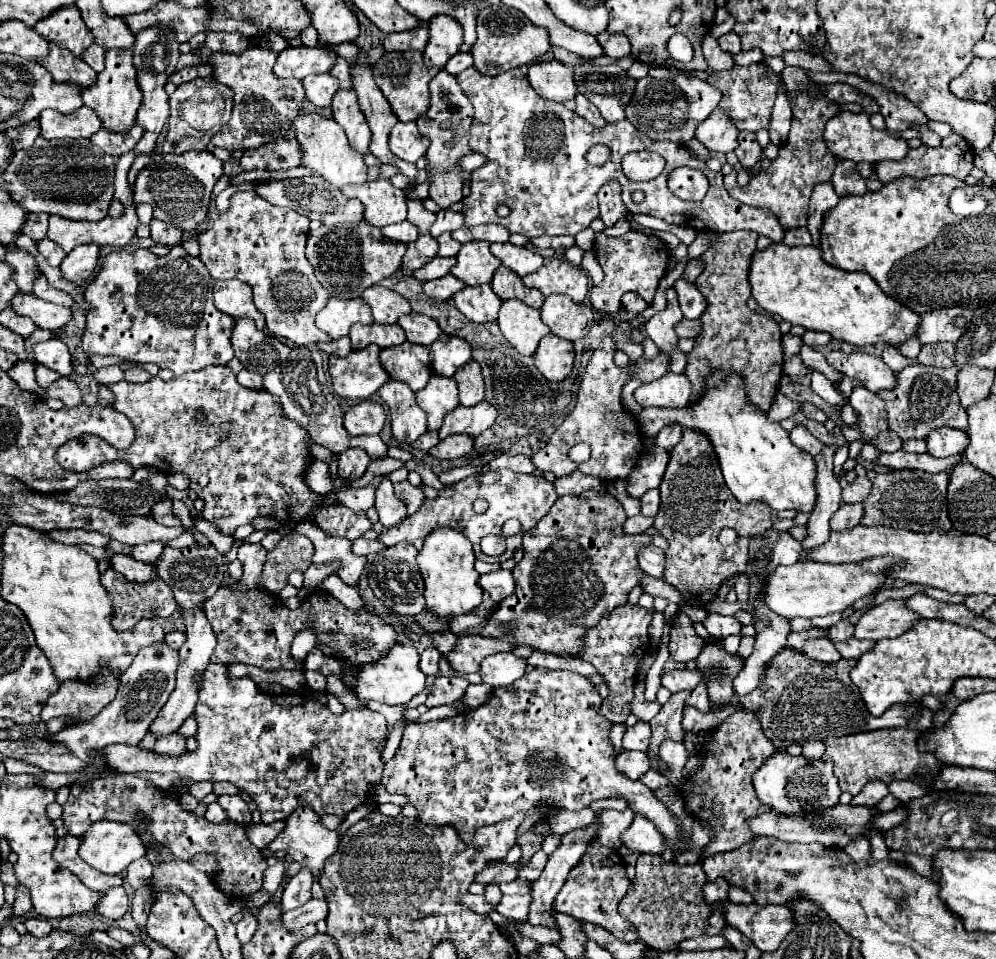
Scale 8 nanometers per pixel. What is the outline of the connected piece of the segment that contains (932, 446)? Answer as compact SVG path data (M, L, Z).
M935 428L927 434L927 452L937 458L953 456L967 448L967 434L955 428Z

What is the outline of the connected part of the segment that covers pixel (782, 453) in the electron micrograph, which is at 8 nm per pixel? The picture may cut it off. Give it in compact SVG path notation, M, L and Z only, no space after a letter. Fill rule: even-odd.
M713 372L707 382L711 388L697 404L689 408L643 409L638 414L638 419L646 436L655 438L663 426L673 422L677 422L679 426L701 430L711 438L725 484L741 504L763 502L771 510L795 510L807 514L813 512L817 502L815 460L807 452L791 444L789 434L779 426L779 422L769 422L761 410L749 404L741 386L741 378L737 374Z

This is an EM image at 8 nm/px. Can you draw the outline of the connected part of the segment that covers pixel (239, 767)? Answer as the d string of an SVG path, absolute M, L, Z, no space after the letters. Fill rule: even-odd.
M209 664L203 672L199 702L193 713L197 720L197 750L183 752L179 756L157 754L155 750L145 750L141 746L113 744L103 750L89 752L91 762L85 764L85 770L75 774L53 774L45 772L39 778L39 786L59 790L63 786L73 786L79 778L101 778L103 772L111 774L135 774L135 772L175 772L181 778L191 778L195 782L213 780L213 782L231 782L245 790L257 804L261 812L261 820L271 824L277 820L285 820L299 804L311 806L319 816L335 814L347 816L357 810L361 804L371 804L371 794L377 784L381 784L385 762L381 758L385 740L387 740L387 722L381 714L359 708L345 710L341 716L333 714L327 706L323 706L315 698L305 698L299 694L265 694L253 680L239 678L231 680L227 676L227 666Z

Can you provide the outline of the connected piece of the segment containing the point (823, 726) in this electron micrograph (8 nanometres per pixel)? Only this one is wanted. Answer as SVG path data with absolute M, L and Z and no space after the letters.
M783 648L779 656L775 656L763 684L755 692L743 696L739 702L743 708L755 714L765 736L779 750L785 750L789 744L805 744L809 740L827 740L865 730L907 726L915 716L915 708L889 708L887 716L881 718L869 714L859 688L849 678L855 664L855 658L841 658L833 664L817 662L797 650Z

